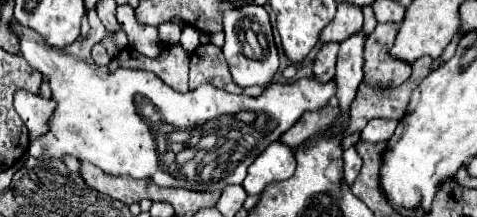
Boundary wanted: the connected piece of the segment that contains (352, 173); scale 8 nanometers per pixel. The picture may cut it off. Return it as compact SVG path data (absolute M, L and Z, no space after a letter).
M351 146L351 148L347 148L347 150L343 152L343 160L345 160L345 166L343 166L345 182L351 186L353 180L357 178L357 174L359 174L359 170L361 170L361 158L359 158L355 146Z

